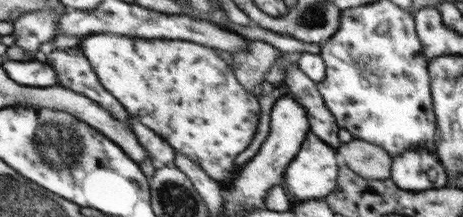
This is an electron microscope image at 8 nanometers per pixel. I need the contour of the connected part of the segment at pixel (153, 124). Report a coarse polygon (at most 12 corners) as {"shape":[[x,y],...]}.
{"shape":[[82,38],[103,87],[219,183],[261,105],[214,48]]}

